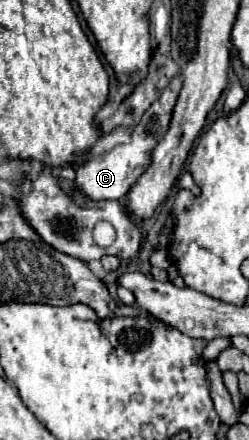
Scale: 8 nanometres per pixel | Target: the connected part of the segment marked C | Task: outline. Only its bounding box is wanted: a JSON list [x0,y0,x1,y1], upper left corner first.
[76,76,182,200]

